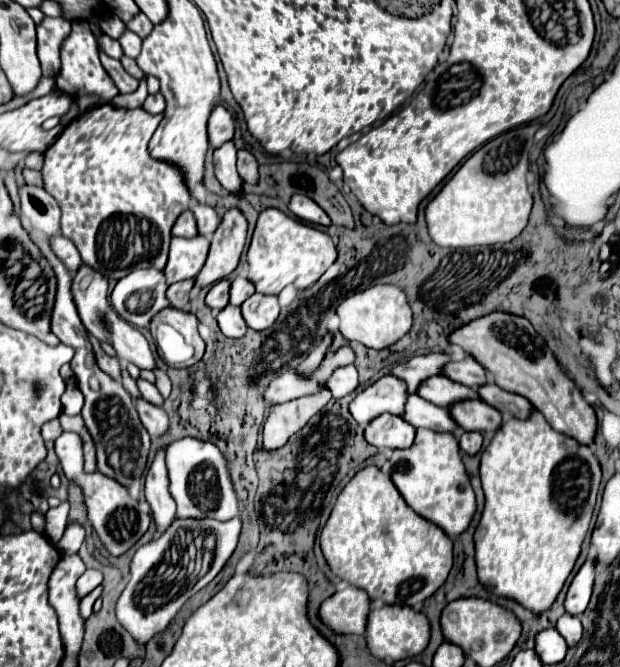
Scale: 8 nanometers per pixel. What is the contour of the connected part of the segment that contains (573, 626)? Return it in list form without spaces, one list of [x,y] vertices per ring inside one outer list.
[[[564,613],[558,619],[556,629],[564,637],[564,641],[566,641],[568,647],[574,647],[580,641],[580,637],[582,637],[582,623],[580,623],[580,617],[576,617],[576,615]]]

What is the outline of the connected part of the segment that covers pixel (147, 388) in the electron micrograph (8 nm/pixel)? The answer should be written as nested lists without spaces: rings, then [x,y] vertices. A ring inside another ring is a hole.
[[[138,379],[138,389],[140,389],[140,393],[142,393],[142,397],[148,401],[148,403],[152,403],[152,405],[158,405],[158,407],[162,407],[162,403],[164,403],[164,399],[162,399],[162,395],[158,393],[158,389],[156,389],[156,385],[152,385],[152,383],[148,383],[146,379]]]

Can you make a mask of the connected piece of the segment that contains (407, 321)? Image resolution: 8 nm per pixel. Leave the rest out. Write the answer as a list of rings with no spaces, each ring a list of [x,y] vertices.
[[[374,285],[354,293],[338,307],[340,333],[348,341],[358,341],[370,349],[384,349],[402,339],[412,327],[412,309],[406,301],[406,293],[394,285]]]

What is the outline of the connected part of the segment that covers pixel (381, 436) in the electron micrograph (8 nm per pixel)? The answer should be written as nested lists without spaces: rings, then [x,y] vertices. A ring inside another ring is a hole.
[[[382,413],[372,419],[364,431],[364,437],[374,447],[388,447],[388,449],[406,449],[414,441],[416,429],[406,425],[402,417],[392,413]]]

